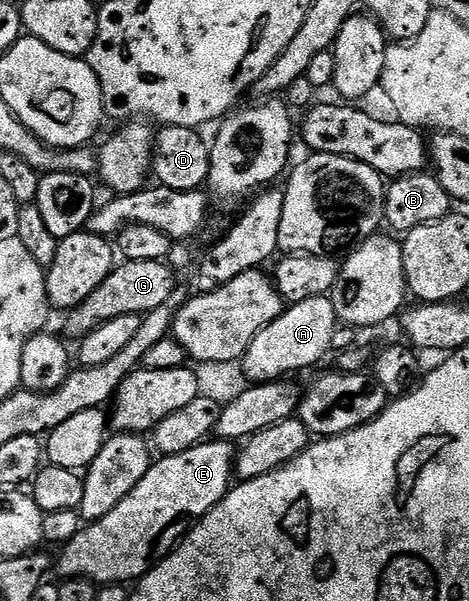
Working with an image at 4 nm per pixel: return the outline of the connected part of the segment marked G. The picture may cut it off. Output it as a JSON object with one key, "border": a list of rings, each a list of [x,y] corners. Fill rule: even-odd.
{"border":[[[124,260],[117,263],[112,273],[82,302],[77,308],[71,309],[64,320],[65,337],[76,336],[83,338],[89,336],[98,326],[110,322],[110,318],[122,318],[122,314],[134,314],[143,317],[145,314],[158,310],[170,298],[170,294],[178,287],[177,273],[174,272],[165,261],[158,262],[134,262]]]}

